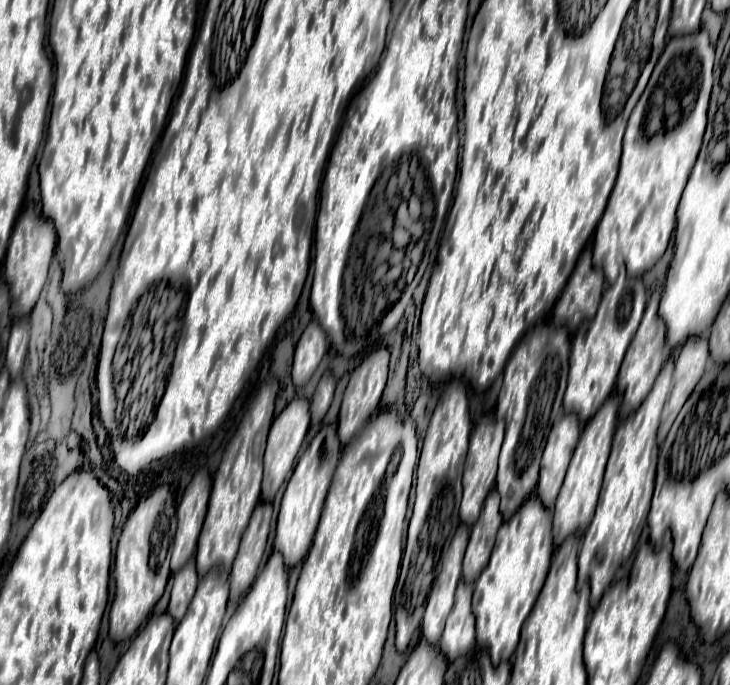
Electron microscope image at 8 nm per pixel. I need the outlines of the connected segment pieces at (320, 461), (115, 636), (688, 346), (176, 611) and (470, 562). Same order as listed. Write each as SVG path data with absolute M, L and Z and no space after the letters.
M323 425L319 429L319 433L311 439L309 447L305 449L305 453L301 455L301 459L297 461L297 465L293 469L293 475L287 483L287 489L285 489L285 495L281 501L277 533L275 533L275 543L273 543L273 547L283 555L287 567L293 567L299 559L303 559L311 547L311 539L313 539L315 527L319 523L323 499L327 495L339 455L341 455L341 443L339 443L335 427Z
M157 485L143 499L139 499L139 503L133 507L133 511L129 513L129 517L123 525L123 531L121 531L121 537L117 543L117 551L115 551L115 569L113 569L115 599L113 599L111 611L109 611L109 637L113 641L123 641L123 639L129 639L131 635L135 635L139 625L143 625L147 621L153 605L161 597L153 589L153 571L149 569L147 559L149 559L149 537L151 537L157 515L165 507L167 495L169 495L167 489L163 485Z
M689 337L687 343L683 345L679 357L677 357L677 367L675 367L675 379L673 379L673 389L669 395L669 401L665 405L665 415L657 433L659 443L665 441L669 427L673 425L677 413L681 411L683 403L695 389L697 381L703 375L705 363L709 359L709 347L705 337Z
M191 557L179 571L171 575L173 587L171 587L171 601L169 601L169 613L179 623L179 619L185 615L189 601L193 599L199 575L195 571L195 557Z
M491 489L469 533L469 545L463 559L463 579L467 579L467 583L473 583L479 571L487 565L491 547L495 545L495 533L501 521L503 517L499 511L499 495L495 489Z

